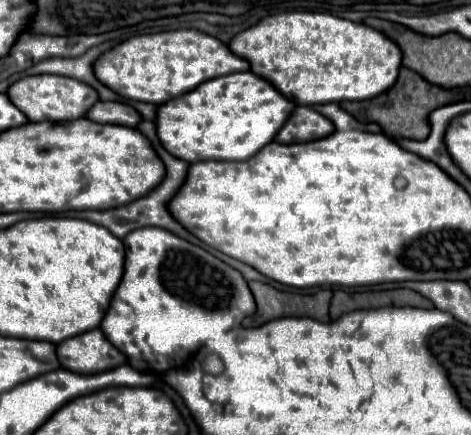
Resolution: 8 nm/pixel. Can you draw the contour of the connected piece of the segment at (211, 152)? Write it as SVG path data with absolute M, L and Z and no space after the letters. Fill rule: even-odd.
M246 71L246 73L216 77L196 87L192 93L186 93L184 97L176 97L160 105L156 125L158 125L158 137L162 145L168 149L168 153L172 153L178 159L184 159L188 163L206 161L206 159L246 161L276 137L276 133L284 127L284 123L288 121L294 109L296 109L296 103L286 99L280 91L276 91L272 83L254 75L252 71Z

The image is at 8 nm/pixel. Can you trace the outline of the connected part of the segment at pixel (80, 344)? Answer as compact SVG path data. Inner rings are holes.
M100 329L86 331L72 339L58 343L58 359L64 369L76 373L100 373L126 363L124 353L120 353Z

